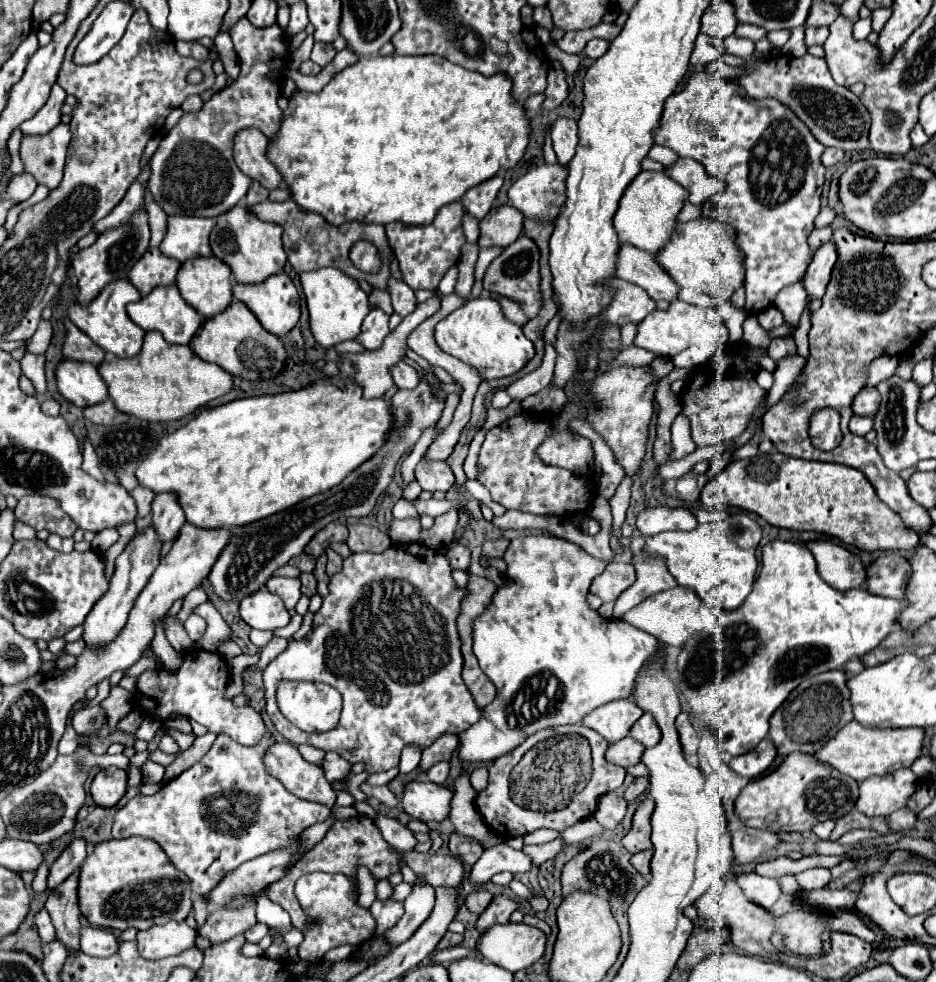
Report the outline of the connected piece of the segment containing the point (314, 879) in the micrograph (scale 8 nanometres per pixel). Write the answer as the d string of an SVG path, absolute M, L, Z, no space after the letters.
M306 874L296 884L296 898L300 900L302 908L308 912L310 918L320 918L314 926L304 928L304 942L298 946L298 956L306 962L318 962L324 954L340 944L358 946L366 942L374 934L374 918L370 910L360 908L356 898L358 892L354 890L354 882L342 874Z

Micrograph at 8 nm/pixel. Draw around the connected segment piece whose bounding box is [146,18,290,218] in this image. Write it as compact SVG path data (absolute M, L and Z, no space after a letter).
M240 18L230 28L230 36L240 60L240 76L228 88L212 94L198 112L184 112L178 124L160 140L160 146L150 160L146 188L168 216L216 218L234 208L250 188L250 178L240 172L232 158L234 132L238 132L238 128L254 126L272 138L278 130L282 118L282 110L276 104L280 82L266 80L266 76L272 70L282 70L290 60L280 26L254 28L246 18Z

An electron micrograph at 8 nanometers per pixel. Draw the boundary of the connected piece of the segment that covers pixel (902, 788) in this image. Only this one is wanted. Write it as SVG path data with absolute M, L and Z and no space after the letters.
M901 768L890 776L874 776L860 782L860 798L856 808L866 816L888 816L906 806L908 798L920 786L910 768Z

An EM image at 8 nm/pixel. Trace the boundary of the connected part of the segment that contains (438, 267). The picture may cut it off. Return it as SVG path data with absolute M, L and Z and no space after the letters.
M452 202L446 204L438 210L436 218L432 224L428 226L406 226L406 224L388 224L386 226L386 236L390 246L394 248L398 266L404 274L404 282L412 288L412 290L436 290L442 276L446 274L446 270L458 262L460 258L460 248L466 242L466 236L462 232L462 216L464 216L464 208L462 202Z

